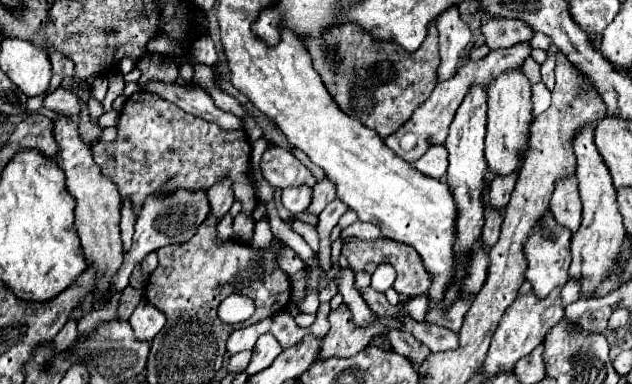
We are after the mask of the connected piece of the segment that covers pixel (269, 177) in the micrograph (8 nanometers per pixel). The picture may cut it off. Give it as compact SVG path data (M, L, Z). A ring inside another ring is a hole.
M270 147L262 155L262 173L264 179L272 187L296 187L296 185L308 185L312 187L316 179L312 173L284 147Z

